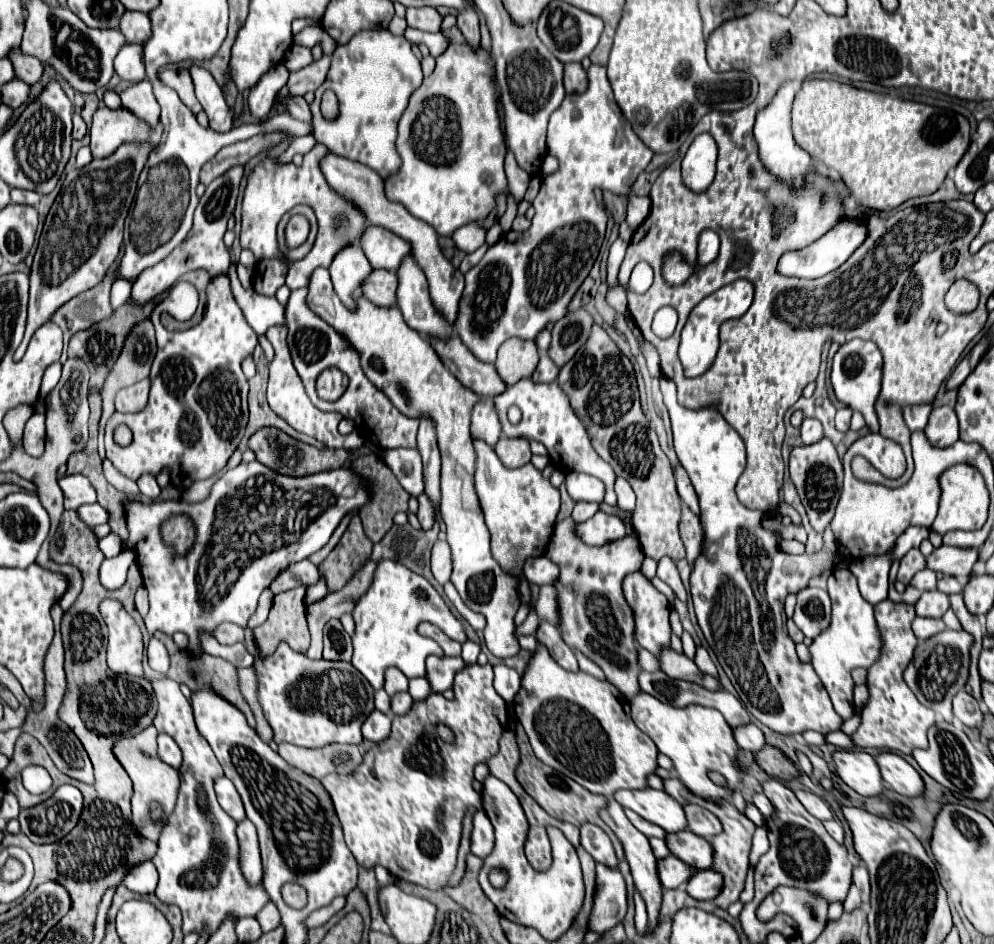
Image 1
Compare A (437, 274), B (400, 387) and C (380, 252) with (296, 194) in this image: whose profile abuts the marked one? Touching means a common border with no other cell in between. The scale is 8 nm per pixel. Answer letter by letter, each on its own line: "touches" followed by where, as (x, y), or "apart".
A: touches (340, 192)
B: touches (313, 273)
C: touches (363, 234)

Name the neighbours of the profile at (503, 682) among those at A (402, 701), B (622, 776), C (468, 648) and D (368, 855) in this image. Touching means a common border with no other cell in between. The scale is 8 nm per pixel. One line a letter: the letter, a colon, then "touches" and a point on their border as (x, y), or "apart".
A: apart
B: touches (518, 690)
C: apart
D: touches (495, 687)

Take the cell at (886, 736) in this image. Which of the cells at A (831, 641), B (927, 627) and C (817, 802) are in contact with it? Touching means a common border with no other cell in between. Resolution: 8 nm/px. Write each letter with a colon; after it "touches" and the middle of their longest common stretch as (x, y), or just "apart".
A: touches (880, 635)
B: touches (912, 630)
C: apart

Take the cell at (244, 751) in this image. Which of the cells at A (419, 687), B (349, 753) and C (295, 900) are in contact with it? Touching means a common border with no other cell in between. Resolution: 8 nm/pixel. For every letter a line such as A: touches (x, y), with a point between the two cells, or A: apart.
A: apart
B: touches (297, 768)
C: touches (300, 887)

